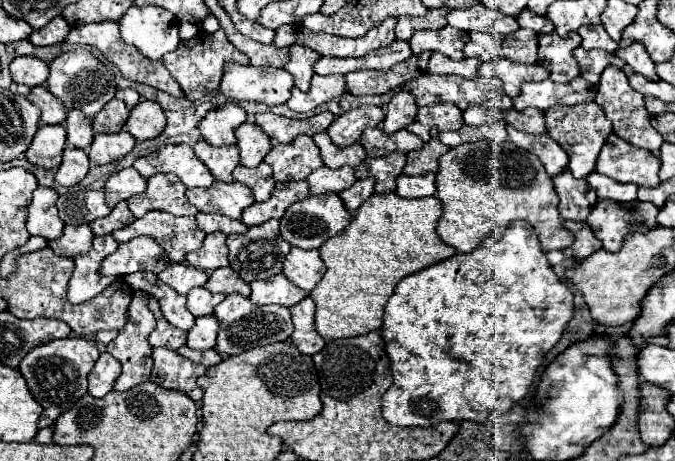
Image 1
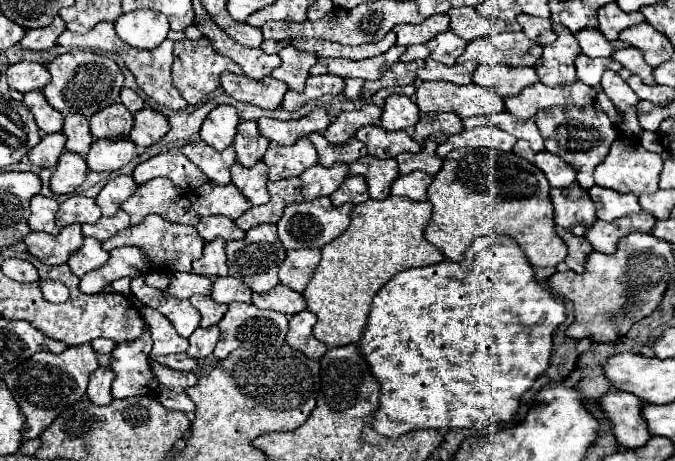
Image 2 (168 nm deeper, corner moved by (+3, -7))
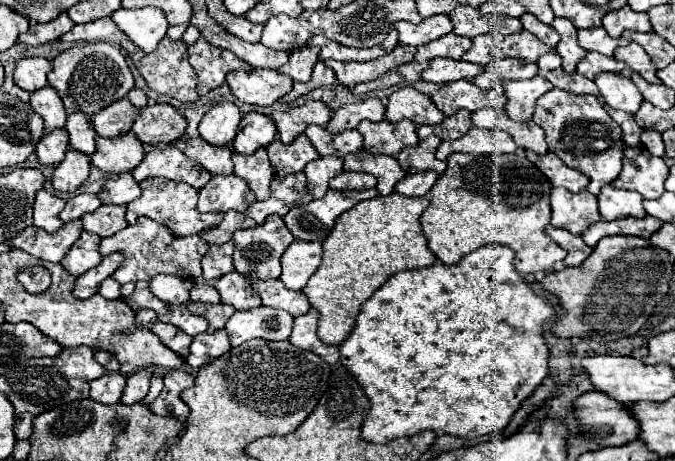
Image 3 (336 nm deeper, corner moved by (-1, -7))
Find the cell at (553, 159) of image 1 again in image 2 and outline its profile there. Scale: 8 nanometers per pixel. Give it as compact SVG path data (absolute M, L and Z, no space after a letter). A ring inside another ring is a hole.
M540 151L534 155L534 165L546 175L552 187L568 187L576 181L576 171L568 163L564 163L560 157Z

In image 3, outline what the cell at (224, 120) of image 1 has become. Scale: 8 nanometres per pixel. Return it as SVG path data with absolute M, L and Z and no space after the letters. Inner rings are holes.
M222 101L204 115L198 131L212 145L228 145L236 137L240 119L240 109L234 103Z

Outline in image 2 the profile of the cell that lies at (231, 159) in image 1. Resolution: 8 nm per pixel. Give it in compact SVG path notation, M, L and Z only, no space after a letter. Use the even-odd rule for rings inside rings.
M204 141L188 143L180 149L198 169L204 171L204 175L220 185L226 185L230 181L230 165L236 161L234 149L226 147L224 151L216 151L214 147L206 145Z

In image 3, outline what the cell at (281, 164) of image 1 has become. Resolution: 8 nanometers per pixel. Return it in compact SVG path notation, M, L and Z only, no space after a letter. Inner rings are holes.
M304 133L298 135L290 145L284 145L282 141L272 141L266 151L270 157L270 165L278 177L300 173L310 161L316 161L320 157Z

